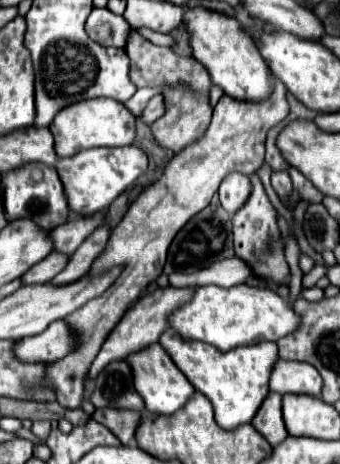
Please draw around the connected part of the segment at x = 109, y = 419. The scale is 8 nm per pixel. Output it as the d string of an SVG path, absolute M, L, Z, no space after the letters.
M107 408L107 410L95 410L93 418L99 424L107 426L121 440L121 444L125 444L125 446L135 444L135 432L141 422L141 412Z

